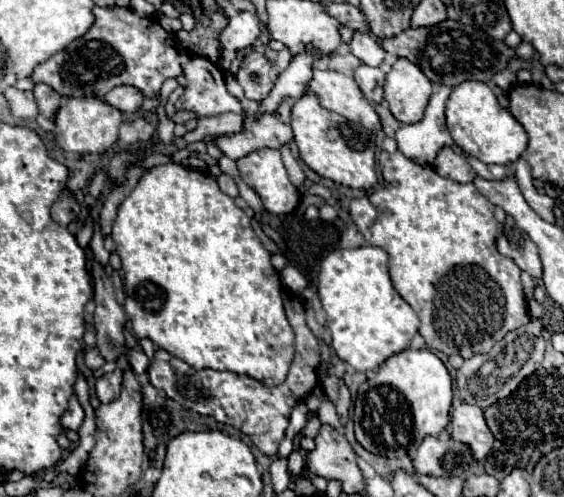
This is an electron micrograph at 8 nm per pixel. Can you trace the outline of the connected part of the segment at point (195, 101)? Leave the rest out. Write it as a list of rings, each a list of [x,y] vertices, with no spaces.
[[[190,57],[182,69],[188,79],[188,87],[176,101],[176,109],[192,109],[200,117],[220,115],[226,111],[244,111],[240,101],[228,93],[218,65],[204,57]]]

